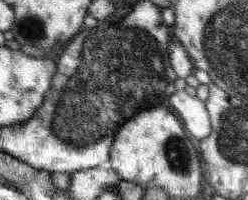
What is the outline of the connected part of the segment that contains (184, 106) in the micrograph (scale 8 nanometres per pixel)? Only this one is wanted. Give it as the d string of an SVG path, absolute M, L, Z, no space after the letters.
M175 90L168 98L167 105L183 121L184 129L200 141L211 132L210 116L205 101L187 94L184 90Z

